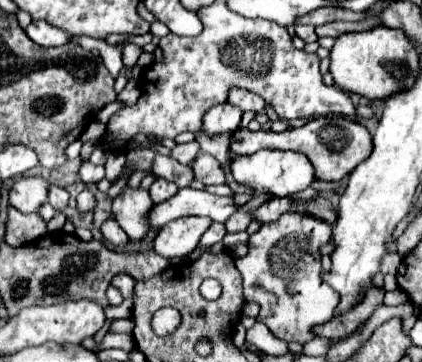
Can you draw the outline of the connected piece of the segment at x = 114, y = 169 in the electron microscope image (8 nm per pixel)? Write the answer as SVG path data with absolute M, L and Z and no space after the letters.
M112 156L112 158L108 158L108 162L106 162L106 178L110 182L116 182L118 176L122 174L124 164L126 164L126 158L124 156Z

